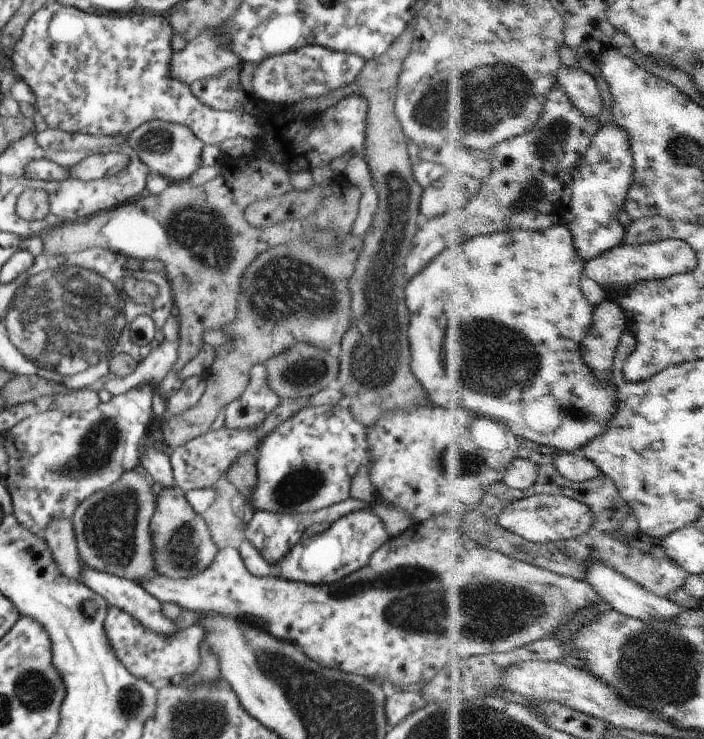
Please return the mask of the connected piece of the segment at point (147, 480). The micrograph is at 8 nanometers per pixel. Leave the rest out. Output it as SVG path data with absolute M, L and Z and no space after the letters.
M142 466L124 471L110 487L92 493L75 510L71 521L82 565L142 583L158 574L153 557L150 521L156 508L157 494L148 471Z

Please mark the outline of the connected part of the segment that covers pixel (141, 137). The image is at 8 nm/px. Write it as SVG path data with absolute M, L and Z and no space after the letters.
M153 120L132 131L126 141L152 173L160 173L172 180L186 180L200 167L204 143L187 126L168 121Z

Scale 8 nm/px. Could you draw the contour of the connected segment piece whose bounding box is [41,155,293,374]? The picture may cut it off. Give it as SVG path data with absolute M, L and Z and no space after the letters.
M256 156L237 158L221 157L218 161L220 170L211 181L193 188L172 185L164 194L143 194L140 198L116 208L96 213L84 220L61 224L45 232L43 252L53 255L77 253L93 246L102 246L123 254L129 261L154 259L165 264L165 275L173 288L174 311L178 312L180 321L180 346L173 371L178 374L204 346L204 332L222 330L237 318L238 297L241 278L249 264L265 250L274 247L266 240L266 229L248 224L244 211L256 200L284 196L293 190L290 176L282 165L271 163Z

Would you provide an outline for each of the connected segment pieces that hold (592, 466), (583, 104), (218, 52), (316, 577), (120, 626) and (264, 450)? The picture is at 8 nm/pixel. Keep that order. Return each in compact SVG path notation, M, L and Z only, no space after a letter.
M560 452L555 456L554 462L563 475L574 481L594 481L604 476L603 470L581 453Z
M563 67L559 84L566 89L573 103L588 119L604 114L604 100L599 96L598 78L581 67Z
M214 28L199 34L181 52L173 52L169 69L172 78L189 85L195 80L222 76L225 70L236 69L241 63L225 43L225 36L217 35Z
M367 506L362 511L340 517L322 534L303 536L272 569L273 575L287 581L327 585L365 567L370 555L390 538L378 515L373 515L370 509Z
M109 606L104 621L104 632L116 658L128 672L150 684L160 685L182 678L183 675L190 675L198 670L201 664L201 644L204 642L205 632L199 624L178 629L175 634L151 634L133 616L122 609Z
M345 403L319 407L304 406L269 432L255 451L258 483L248 504L258 511L271 513L311 513L350 498L353 476L369 460L367 428L355 419Z

